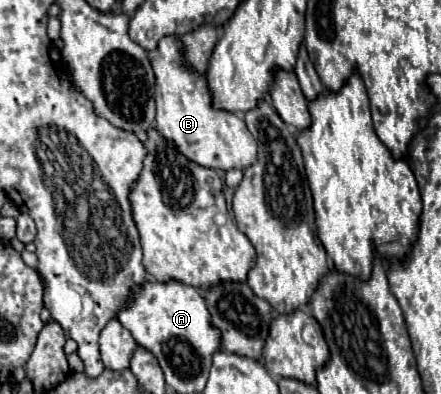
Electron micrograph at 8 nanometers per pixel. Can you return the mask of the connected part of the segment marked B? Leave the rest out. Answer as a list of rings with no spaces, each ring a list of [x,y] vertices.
[[[165,37],[159,47],[149,53],[151,65],[157,77],[157,133],[171,141],[175,149],[189,161],[207,169],[247,169],[257,163],[257,141],[249,133],[243,117],[235,113],[217,111],[211,107],[205,77],[195,75],[191,69],[181,67],[181,41],[177,37]]]

